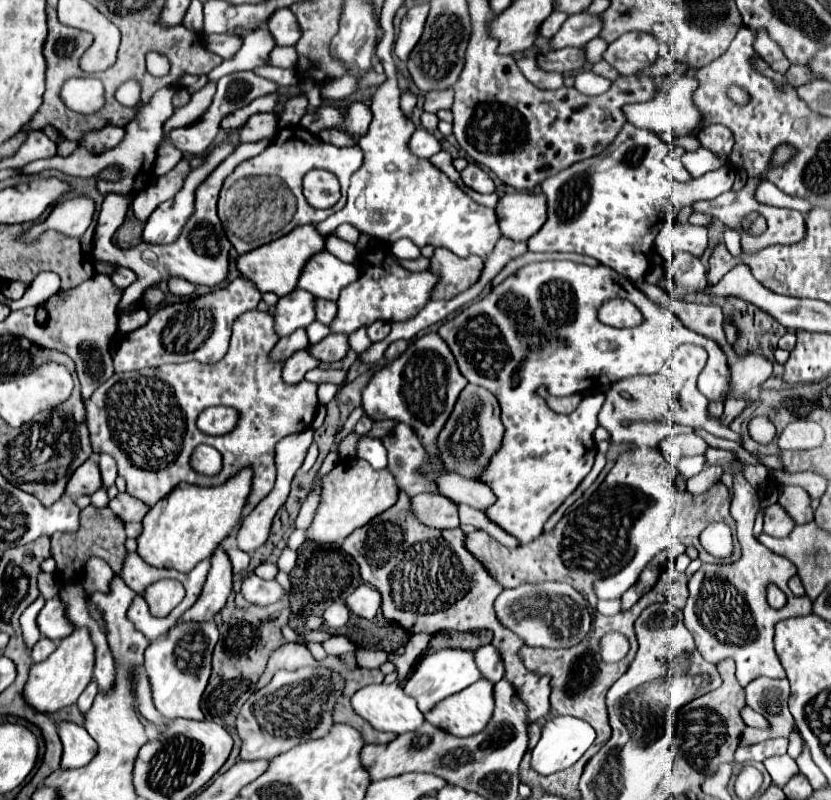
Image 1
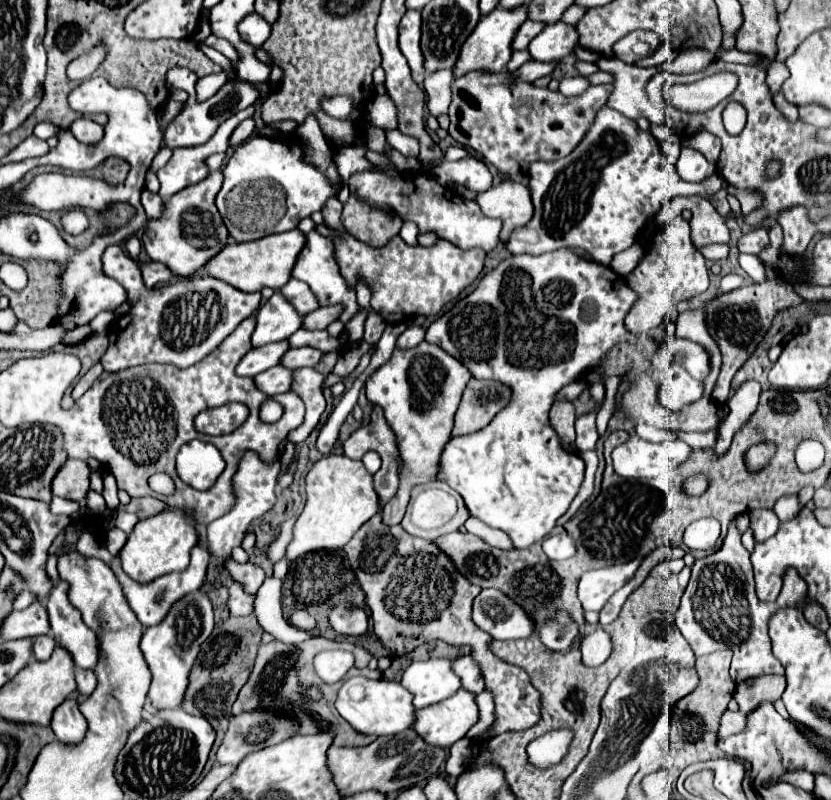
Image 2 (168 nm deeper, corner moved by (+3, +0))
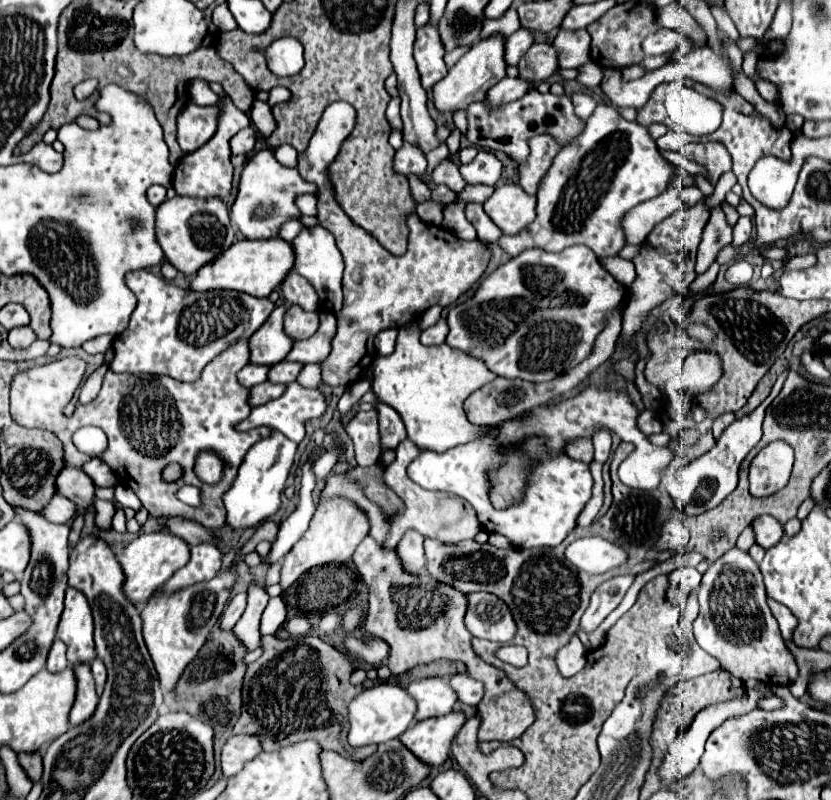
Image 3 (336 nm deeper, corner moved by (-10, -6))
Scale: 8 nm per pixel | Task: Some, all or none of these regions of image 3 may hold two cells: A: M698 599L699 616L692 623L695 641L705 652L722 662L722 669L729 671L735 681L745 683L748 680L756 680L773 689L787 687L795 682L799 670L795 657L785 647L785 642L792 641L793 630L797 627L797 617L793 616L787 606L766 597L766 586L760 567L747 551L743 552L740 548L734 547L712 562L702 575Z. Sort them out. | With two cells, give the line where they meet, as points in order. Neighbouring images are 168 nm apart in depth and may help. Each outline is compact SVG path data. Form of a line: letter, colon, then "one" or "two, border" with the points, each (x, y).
A: two, border (767, 597), (766, 604), (778, 625), (784, 642)

